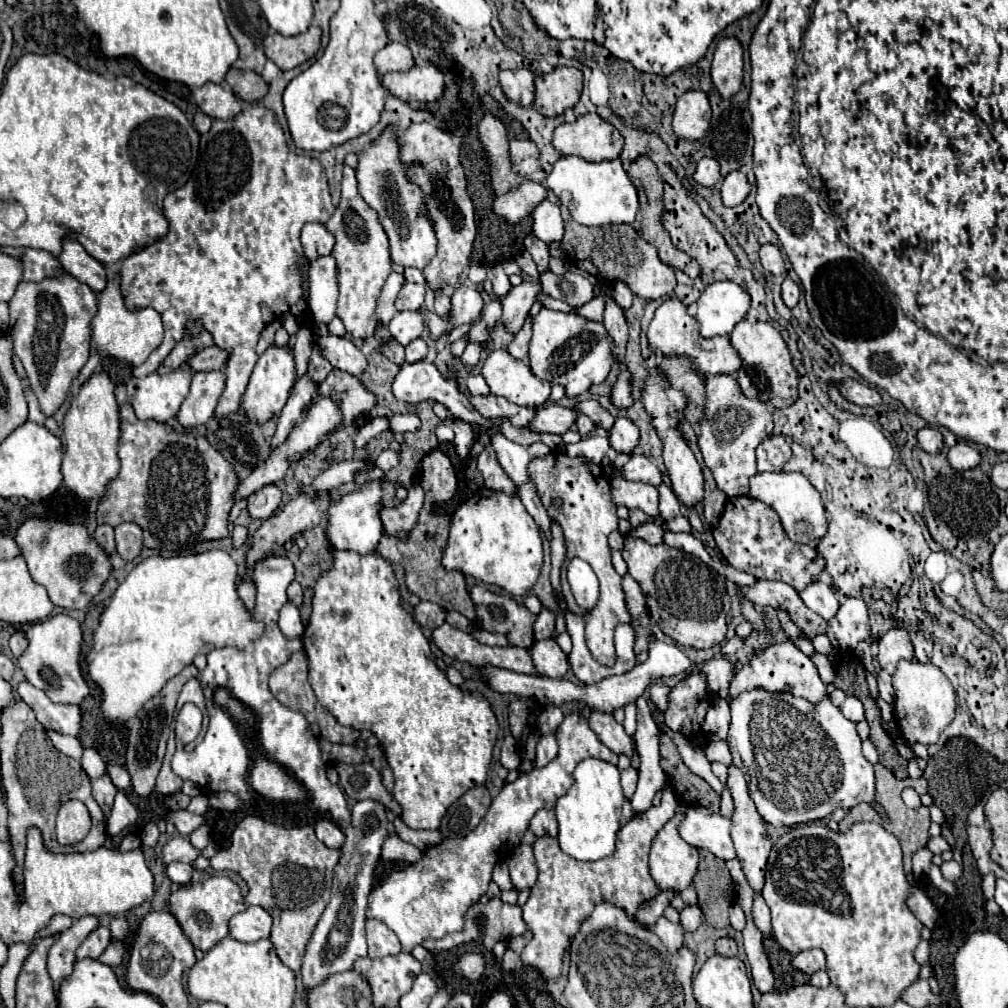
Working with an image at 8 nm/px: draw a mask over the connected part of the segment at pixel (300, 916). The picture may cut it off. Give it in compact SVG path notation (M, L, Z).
M251 815L237 825L231 835L231 847L217 851L217 855L211 859L211 867L215 871L233 871L247 881L249 893L245 895L245 903L261 905L271 913L271 941L275 951L283 963L287 963L287 967L299 973L305 947L331 899L333 869L341 855L341 849L333 849L321 843L315 837L311 825L283 827Z

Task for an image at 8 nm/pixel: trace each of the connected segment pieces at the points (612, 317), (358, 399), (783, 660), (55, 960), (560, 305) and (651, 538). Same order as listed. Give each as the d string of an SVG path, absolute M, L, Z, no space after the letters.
M613 297L607 299L605 303L605 313L603 313L603 325L607 331L611 331L611 339L615 339L615 357L623 361L625 357L625 343L627 343L627 323L623 309L615 303Z
M333 369L323 383L319 383L313 403L319 397L331 397L339 411L341 411L341 423L339 429L345 425L355 423L357 417L369 415L371 409L376 406L376 397L363 385L363 381L357 375L351 375L347 371Z
M791 641L773 645L765 651L761 651L759 655L753 655L751 661L737 671L737 675L731 683L729 697L733 699L735 695L739 695L739 691L745 691L745 689L751 689L751 687L763 687L767 691L791 691L797 697L803 697L811 703L817 703L825 695L825 683L819 679L817 667Z
M89 915L89 917L81 917L77 919L67 931L63 931L59 935L59 939L55 941L55 945L49 949L49 959L47 959L47 969L49 975L53 979L53 987L55 991L59 991L61 983L69 979L69 975L73 973L73 965L75 965L75 951L79 947L79 943L99 925L99 919Z
M539 295L537 301L543 303L543 307L549 307L549 309L557 309L557 311L565 311L565 313L569 313L569 311L577 311L577 307L571 307L571 305L567 305L565 301L551 299L551 297L545 297L545 295Z
M641 523L639 527L633 527L633 529L629 531L629 535L641 537L641 539L645 539L645 541L651 543L651 545L663 543L663 533L661 533L659 527L655 527L653 523Z

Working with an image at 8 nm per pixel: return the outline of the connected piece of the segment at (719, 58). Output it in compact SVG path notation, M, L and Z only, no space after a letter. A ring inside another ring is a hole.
M725 37L715 49L711 79L723 99L735 95L743 79L743 47L737 37Z

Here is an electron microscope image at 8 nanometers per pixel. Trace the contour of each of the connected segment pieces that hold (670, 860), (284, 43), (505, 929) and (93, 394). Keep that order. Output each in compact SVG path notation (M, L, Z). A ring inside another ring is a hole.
M677 805L677 811L675 811L673 819L669 819L661 827L661 831L657 833L657 837L653 839L649 863L651 863L651 875L659 883L661 891L675 889L677 893L681 893L693 881L693 875L695 875L697 865L699 865L699 851L697 851L697 847L691 847L679 835L679 825L681 825L681 821L685 817L685 811L687 811L687 805Z
M311 25L305 33L295 37L269 33L263 41L265 55L283 71L309 61L319 51L319 47L321 47L321 27L317 25Z
M499 897L487 901L487 921L483 929L483 947L491 951L491 947L497 941L505 941L507 937L515 935L525 935L527 933L527 923L521 917L521 907L519 905L509 905L503 903Z
M93 373L71 399L63 417L63 443L65 457L61 473L65 485L81 499L101 497L107 483L119 473L117 457L119 441L119 405L115 399L115 385L107 373Z

